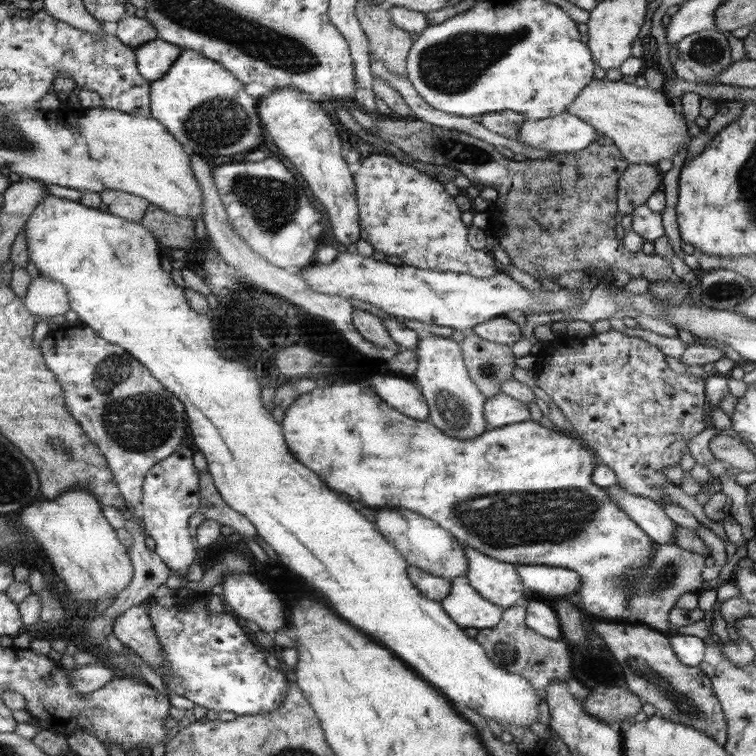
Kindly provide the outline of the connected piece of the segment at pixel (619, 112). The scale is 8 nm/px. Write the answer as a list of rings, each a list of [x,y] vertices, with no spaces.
[[[606,78],[590,81],[573,104],[569,106],[569,113],[585,119],[587,123],[602,131],[603,136],[612,139],[623,155],[626,162],[633,164],[651,164],[657,166],[660,160],[674,158],[676,152],[692,140],[686,132],[687,120],[684,122],[676,116],[672,104],[664,92],[654,92],[648,88],[640,88],[635,84],[623,81],[610,81]]]

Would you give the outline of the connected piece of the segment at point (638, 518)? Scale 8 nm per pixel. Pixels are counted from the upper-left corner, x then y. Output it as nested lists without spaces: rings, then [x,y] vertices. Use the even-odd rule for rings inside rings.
[[[618,484],[608,489],[612,501],[629,516],[656,543],[672,544],[676,536],[676,526],[669,518],[661,503],[650,498],[642,498],[636,494],[624,492]],[[614,487],[614,490],[612,490]]]

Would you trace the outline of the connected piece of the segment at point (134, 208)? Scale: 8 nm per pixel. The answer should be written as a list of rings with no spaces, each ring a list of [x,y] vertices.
[[[102,190],[98,192],[101,204],[110,214],[118,215],[120,218],[129,219],[130,222],[142,220],[150,203],[141,196],[122,192],[120,190]]]

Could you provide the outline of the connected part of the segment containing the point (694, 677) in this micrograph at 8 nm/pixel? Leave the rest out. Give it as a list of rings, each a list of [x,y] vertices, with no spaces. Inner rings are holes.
[[[592,622],[594,630],[600,634],[600,638],[606,642],[608,650],[615,656],[622,666],[626,682],[630,691],[637,694],[643,702],[652,704],[656,709],[656,715],[661,718],[669,719],[671,722],[693,727],[701,731],[720,743],[722,747],[728,742],[727,719],[723,708],[720,708],[720,700],[713,690],[712,679],[695,666],[686,666],[677,657],[670,642],[670,635],[665,635],[661,631],[647,627],[646,625],[636,624],[612,624],[612,622]]]

